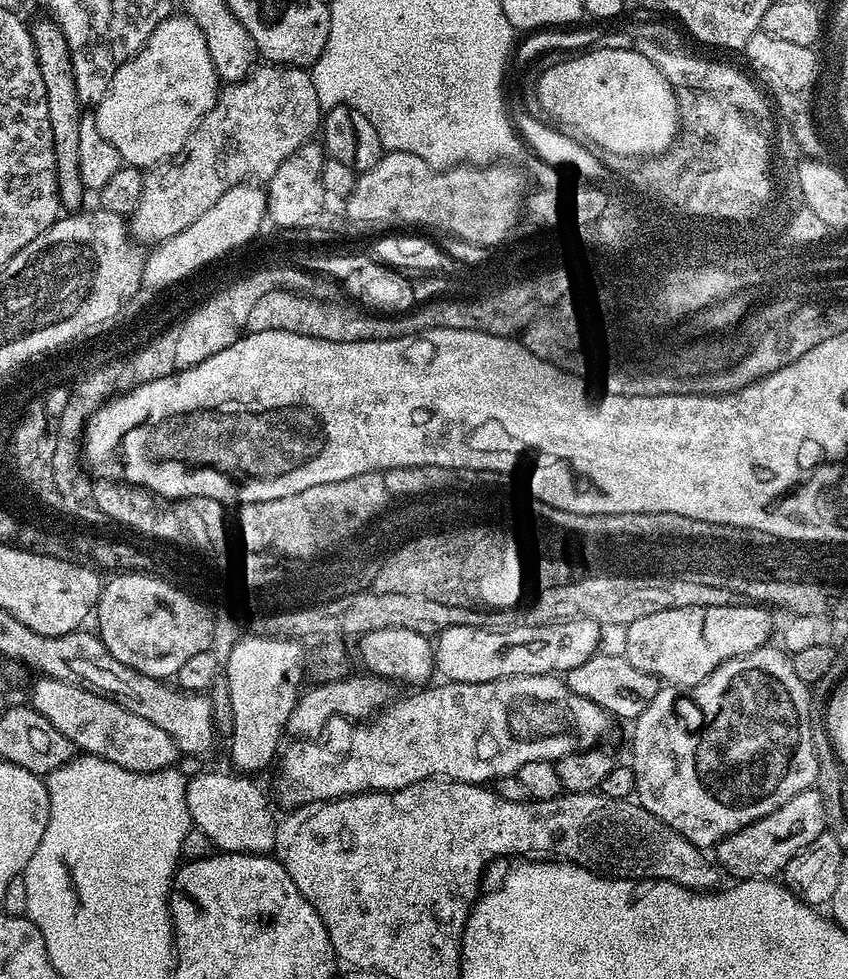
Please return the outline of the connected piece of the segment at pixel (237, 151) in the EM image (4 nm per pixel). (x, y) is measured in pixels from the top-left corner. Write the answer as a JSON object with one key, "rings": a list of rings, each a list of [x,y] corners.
{"rings":[[[271,62],[265,63],[263,66],[253,68],[252,72],[244,80],[240,80],[236,84],[227,85],[227,87],[217,95],[216,105],[200,119],[200,125],[190,134],[190,138],[184,144],[184,151],[181,152],[179,156],[151,169],[151,171],[145,175],[142,198],[138,202],[138,206],[135,210],[130,213],[130,219],[126,224],[133,241],[141,240],[142,243],[148,244],[147,246],[155,246],[162,240],[169,240],[171,236],[176,236],[182,230],[186,230],[186,226],[190,226],[190,222],[194,222],[199,216],[206,214],[206,212],[222,198],[222,194],[226,194],[234,186],[249,182],[268,182],[273,174],[275,174],[275,171],[278,170],[288,158],[294,155],[302,145],[309,143],[310,138],[315,137],[312,136],[315,132],[317,135],[318,129],[322,124],[322,109],[318,102],[318,94],[314,90],[311,71],[302,68],[293,68],[291,66],[281,66]]]}

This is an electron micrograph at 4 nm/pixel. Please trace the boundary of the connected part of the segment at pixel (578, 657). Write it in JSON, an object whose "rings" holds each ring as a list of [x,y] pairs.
{"rings":[[[562,620],[554,625],[516,626],[512,630],[488,630],[478,626],[450,626],[435,637],[436,672],[445,681],[494,682],[511,676],[567,674],[597,655],[601,621]]]}

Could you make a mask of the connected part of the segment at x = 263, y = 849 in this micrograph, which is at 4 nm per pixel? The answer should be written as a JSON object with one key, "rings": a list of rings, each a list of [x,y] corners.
{"rings":[[[202,772],[196,775],[194,778],[191,777],[188,780],[187,786],[187,809],[190,810],[192,823],[195,827],[198,827],[210,838],[213,847],[216,847],[219,851],[224,852],[232,852],[232,853],[246,853],[248,855],[267,855],[271,853],[274,849],[272,849],[276,844],[276,822],[274,820],[274,816],[271,810],[268,808],[268,800],[265,794],[262,792],[261,788],[251,780],[251,777],[235,774],[229,772],[230,774],[226,774],[224,772]]]}

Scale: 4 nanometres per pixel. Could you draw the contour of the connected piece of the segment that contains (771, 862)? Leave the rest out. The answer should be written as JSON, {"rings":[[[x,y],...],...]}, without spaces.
{"rings":[[[813,786],[794,794],[794,798],[778,806],[778,810],[750,822],[750,826],[721,840],[714,849],[714,860],[725,873],[728,871],[730,875],[736,876],[732,878],[737,881],[776,878],[783,873],[790,858],[810,846],[810,842],[814,842],[814,838],[824,833],[827,826],[822,794],[819,788]]]}

